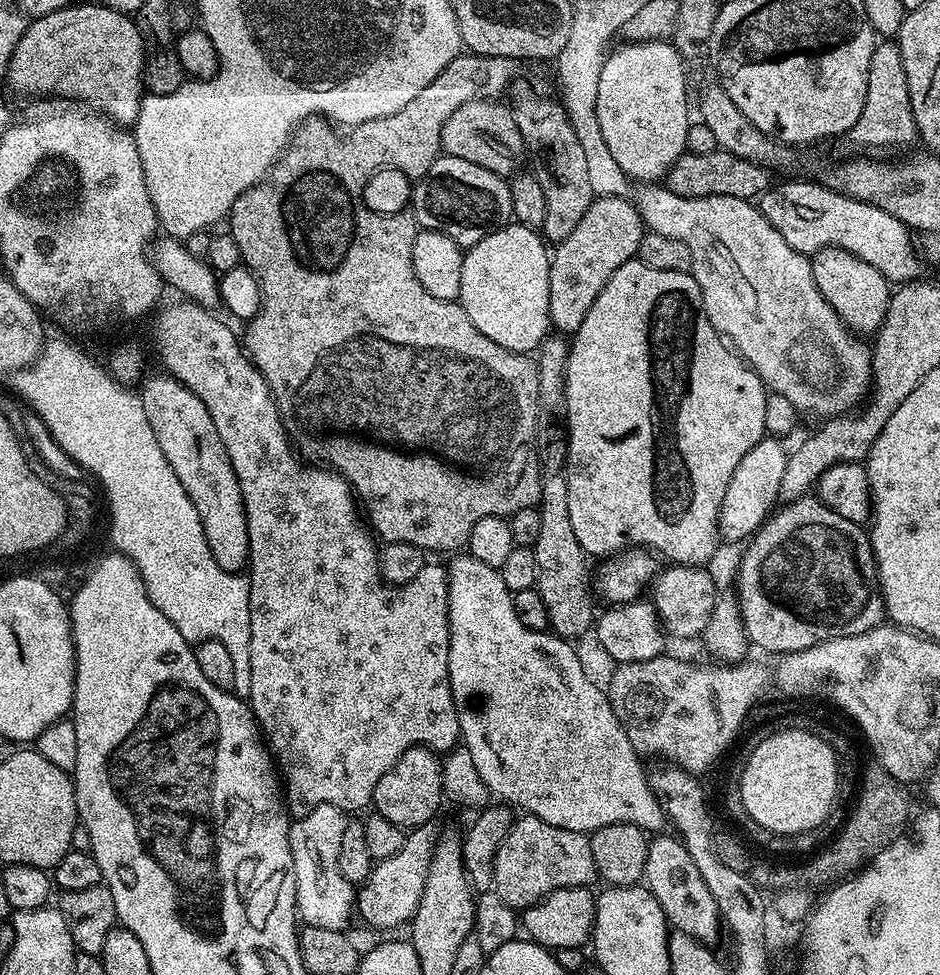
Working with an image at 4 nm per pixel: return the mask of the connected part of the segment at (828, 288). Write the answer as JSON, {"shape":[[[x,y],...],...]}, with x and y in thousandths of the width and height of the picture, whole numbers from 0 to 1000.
{"shape":[[[874,254],[863,264],[866,289],[891,326],[907,343],[931,343],[938,334],[947,307],[947,289],[926,269],[917,269],[899,254]]]}

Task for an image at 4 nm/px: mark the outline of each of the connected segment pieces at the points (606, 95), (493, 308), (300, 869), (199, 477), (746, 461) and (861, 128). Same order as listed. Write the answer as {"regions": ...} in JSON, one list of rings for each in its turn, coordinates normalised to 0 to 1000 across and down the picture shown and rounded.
{"regions":[[[[678,41],[676,43],[664,43],[661,46],[656,53],[651,51],[644,56],[640,80],[636,80],[636,105],[634,106],[636,129],[640,129],[640,142],[645,142],[645,150],[649,154],[649,159],[655,163],[657,170],[662,170],[662,174],[669,186],[702,187],[710,182],[719,163],[729,159],[731,153],[731,133],[734,128],[734,121],[732,121],[732,86],[728,83],[728,66],[730,66],[730,62],[714,43],[705,41]]],[[[541,228],[529,238],[513,244],[494,258],[491,269],[491,293],[487,310],[496,318],[500,330],[521,347],[544,361],[566,363],[579,352],[585,341],[583,327],[583,307],[585,306],[585,285],[583,284],[584,255],[579,255],[580,247],[569,234]]],[[[339,825],[330,835],[310,842],[306,850],[309,876],[313,880],[315,897],[315,937],[327,950],[338,950],[343,954],[366,954],[370,943],[377,939],[380,912],[360,892],[360,868],[364,868],[364,854],[368,852],[371,838],[360,827]]],[[[154,385],[147,398],[155,433],[160,433],[160,441],[164,441],[164,449],[172,466],[177,466],[177,474],[181,474],[181,482],[189,486],[194,503],[198,503],[202,515],[206,515],[206,523],[211,523],[228,576],[241,587],[259,588],[264,582],[264,541],[257,503],[245,466],[240,466],[240,457],[236,457],[228,429],[223,429],[215,408],[184,386],[169,385]]],[[[826,449],[807,451],[794,467],[789,474],[781,478],[781,487],[777,490],[777,498],[772,498],[772,511],[768,511],[764,546],[774,554],[795,555],[812,539],[814,533],[821,528],[830,513],[832,485],[836,483],[839,461],[833,459]]],[[[936,43],[928,52],[926,76],[921,88],[921,105],[917,109],[917,117],[913,125],[909,125],[906,132],[901,135],[900,144],[903,144],[911,152],[966,152],[970,147],[976,147],[974,126],[968,109],[968,92],[964,88],[964,72],[960,69],[956,44]]]]}

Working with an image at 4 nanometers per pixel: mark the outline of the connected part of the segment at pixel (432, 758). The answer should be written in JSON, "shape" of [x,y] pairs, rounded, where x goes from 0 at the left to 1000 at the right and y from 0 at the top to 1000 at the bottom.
{"shape":[[[437,767],[406,794],[402,806],[398,806],[395,828],[399,836],[419,843],[419,847],[431,851],[456,844],[468,829],[468,821],[473,819],[468,793],[470,779],[459,767]]]}

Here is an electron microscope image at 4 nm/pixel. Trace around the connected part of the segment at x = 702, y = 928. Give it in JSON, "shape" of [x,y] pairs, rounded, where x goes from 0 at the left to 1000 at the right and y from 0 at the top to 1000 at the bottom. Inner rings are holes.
{"shape":[[[702,855],[689,863],[687,888],[685,889],[687,910],[700,921],[700,929],[709,937],[714,951],[720,956],[729,956],[754,970],[761,969],[761,964],[768,960],[768,945],[764,925],[754,910],[743,896],[743,888],[738,888],[738,880],[715,855]],[[712,856],[712,857],[711,857]]]}

